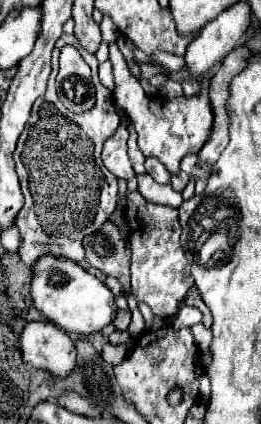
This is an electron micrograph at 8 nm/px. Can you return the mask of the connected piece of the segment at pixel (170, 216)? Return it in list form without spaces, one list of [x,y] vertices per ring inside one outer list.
[[[134,192],[128,194],[126,220],[130,224],[130,246],[132,246],[132,264],[130,264],[132,294],[136,296],[138,302],[148,304],[154,316],[166,320],[168,316],[178,312],[178,304],[184,300],[186,292],[194,284],[190,276],[190,266],[180,246],[178,210],[146,202],[140,192]]]

